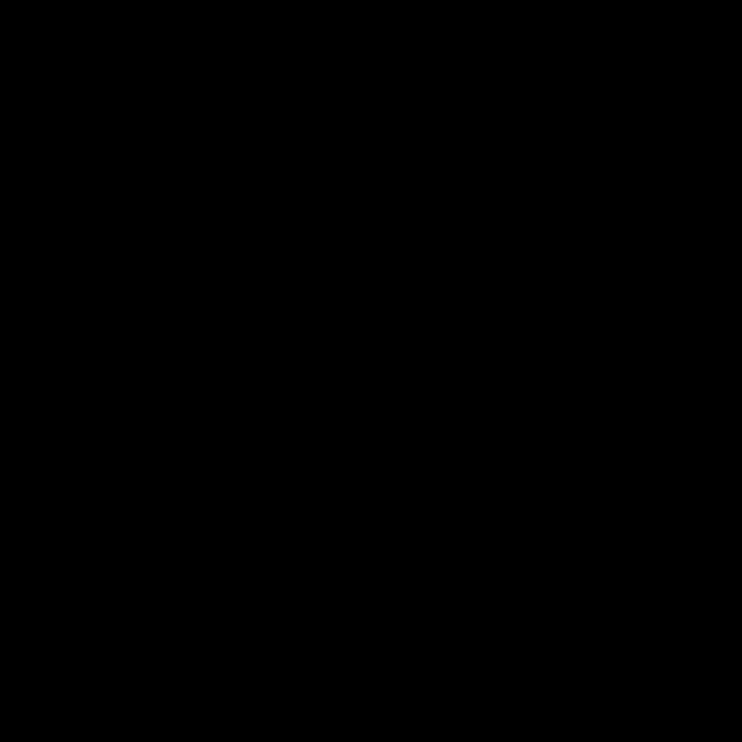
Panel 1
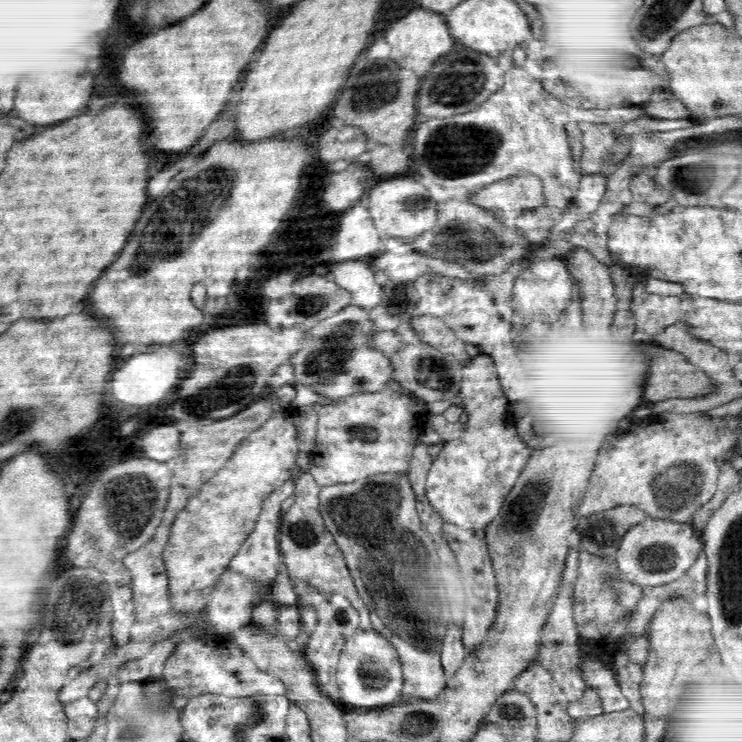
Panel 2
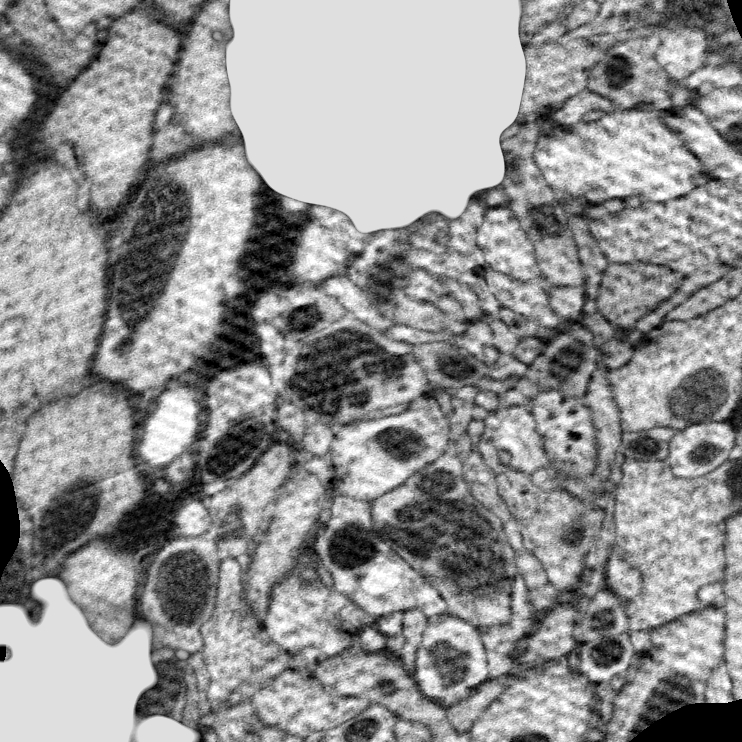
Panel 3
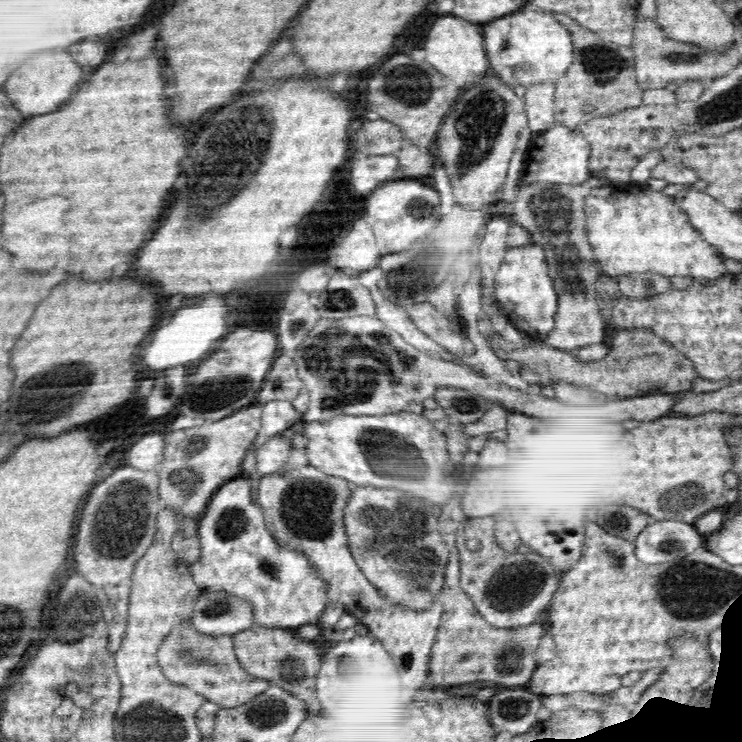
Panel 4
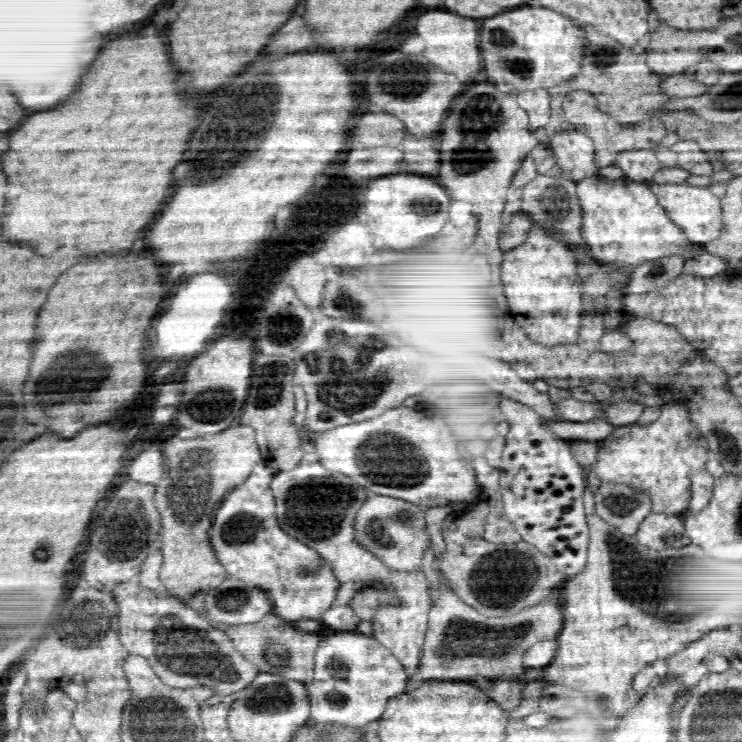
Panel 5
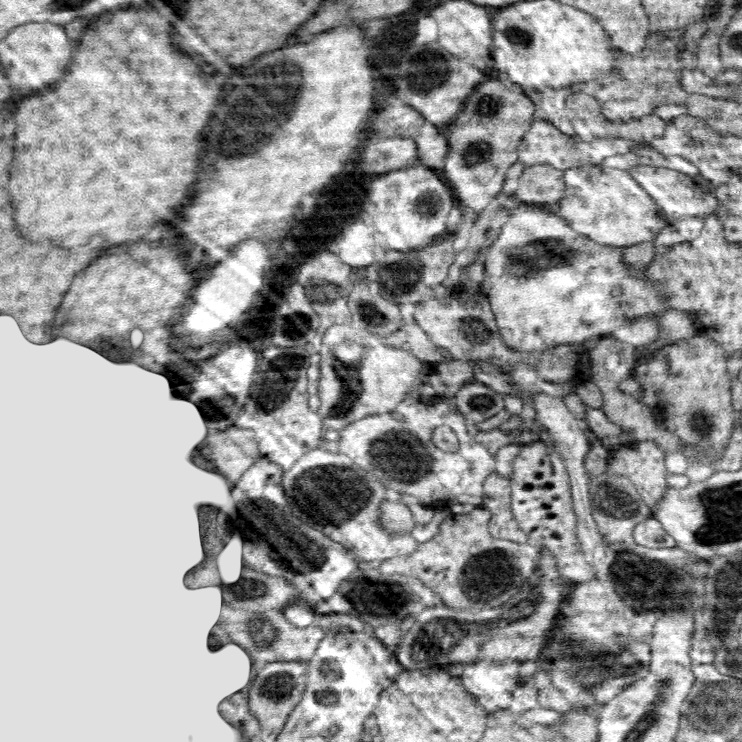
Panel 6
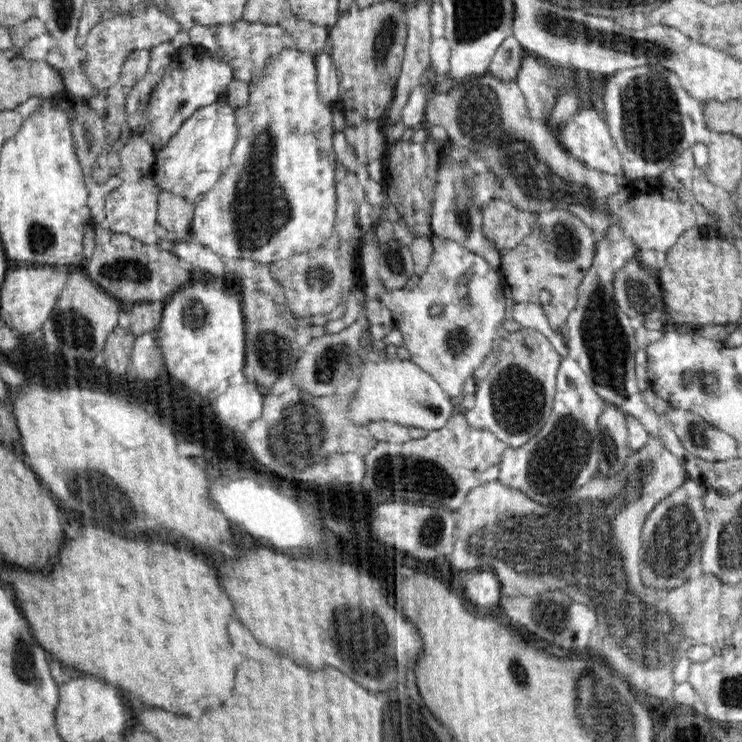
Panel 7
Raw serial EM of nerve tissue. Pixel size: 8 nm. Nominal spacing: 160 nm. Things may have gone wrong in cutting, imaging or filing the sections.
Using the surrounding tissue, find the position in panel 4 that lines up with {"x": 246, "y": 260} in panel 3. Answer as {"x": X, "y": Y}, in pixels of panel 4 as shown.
{"x": 300, "y": 233}

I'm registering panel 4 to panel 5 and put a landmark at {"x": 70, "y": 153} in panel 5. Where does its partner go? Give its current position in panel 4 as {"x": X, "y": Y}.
{"x": 72, "y": 151}

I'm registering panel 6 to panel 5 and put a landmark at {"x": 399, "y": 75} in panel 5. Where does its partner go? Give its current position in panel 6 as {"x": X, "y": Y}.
{"x": 407, "y": 69}

